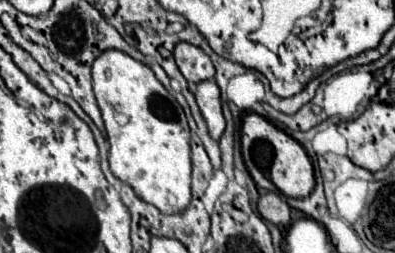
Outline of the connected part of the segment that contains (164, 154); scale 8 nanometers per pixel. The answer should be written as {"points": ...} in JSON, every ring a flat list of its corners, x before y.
{"points":[[105,50,93,62,93,92,103,114,109,148,109,164,111,172,125,184,133,188,133,192,153,204,163,214,183,214,191,202,191,136,187,118,179,102,163,88,153,70,131,56,119,50]]}

